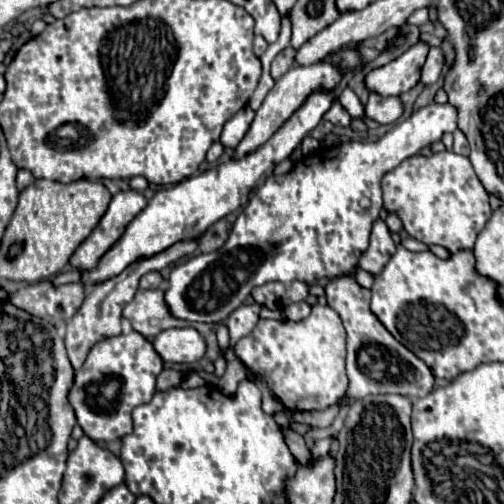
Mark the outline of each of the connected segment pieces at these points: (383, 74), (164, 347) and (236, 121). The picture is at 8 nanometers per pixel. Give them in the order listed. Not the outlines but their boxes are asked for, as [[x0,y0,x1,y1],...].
[[365,43,429,97],[153,327,205,363],[221,107,255,147]]

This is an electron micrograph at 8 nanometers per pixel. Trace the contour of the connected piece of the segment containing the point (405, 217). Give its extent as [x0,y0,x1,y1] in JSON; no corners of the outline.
[383,151,491,253]

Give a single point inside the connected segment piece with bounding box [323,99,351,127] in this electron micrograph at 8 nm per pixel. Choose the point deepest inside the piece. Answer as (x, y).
(337, 115)

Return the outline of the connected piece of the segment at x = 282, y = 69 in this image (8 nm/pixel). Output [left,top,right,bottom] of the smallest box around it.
[271,47,295,79]

